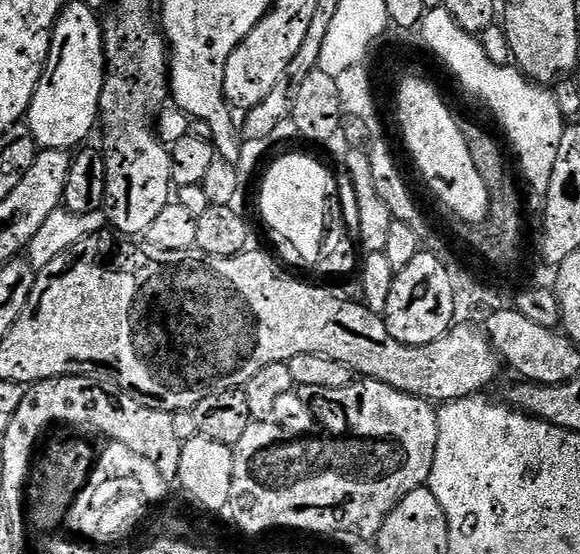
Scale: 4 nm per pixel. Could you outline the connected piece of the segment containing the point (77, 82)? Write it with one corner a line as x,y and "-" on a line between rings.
60,40
53,41
60,52
48,52
44,73
26,113
26,123
41,149
72,150
83,145
92,127
97,127
104,76
96,76
96,60
84,60
84,56
76,56
76,48
64,48

